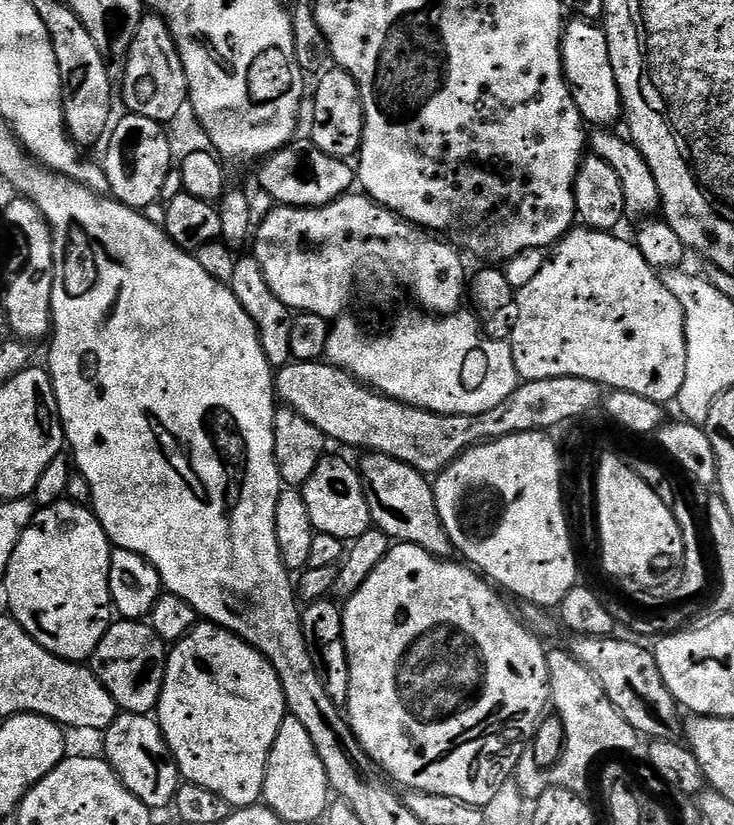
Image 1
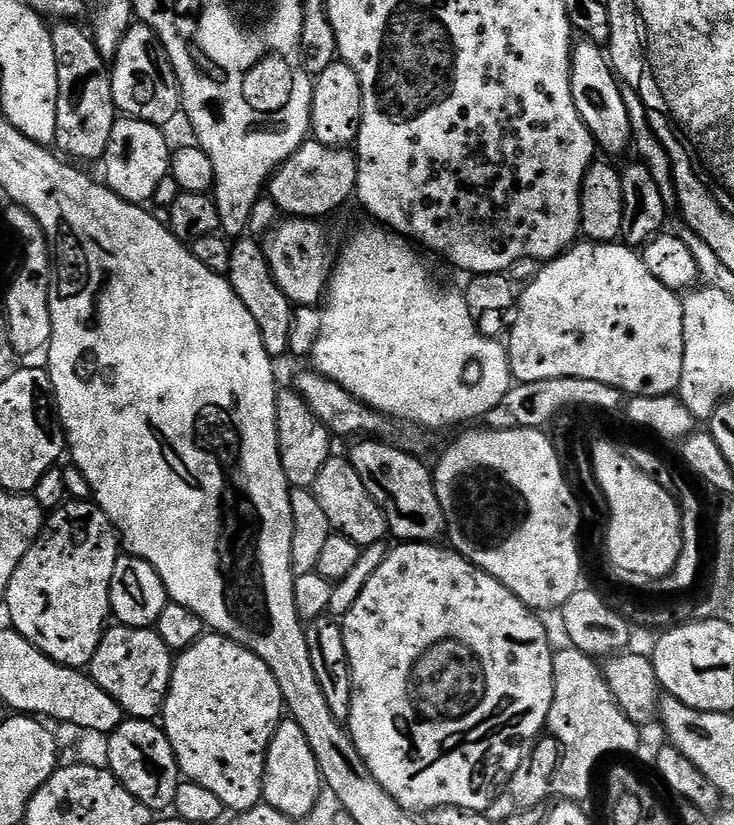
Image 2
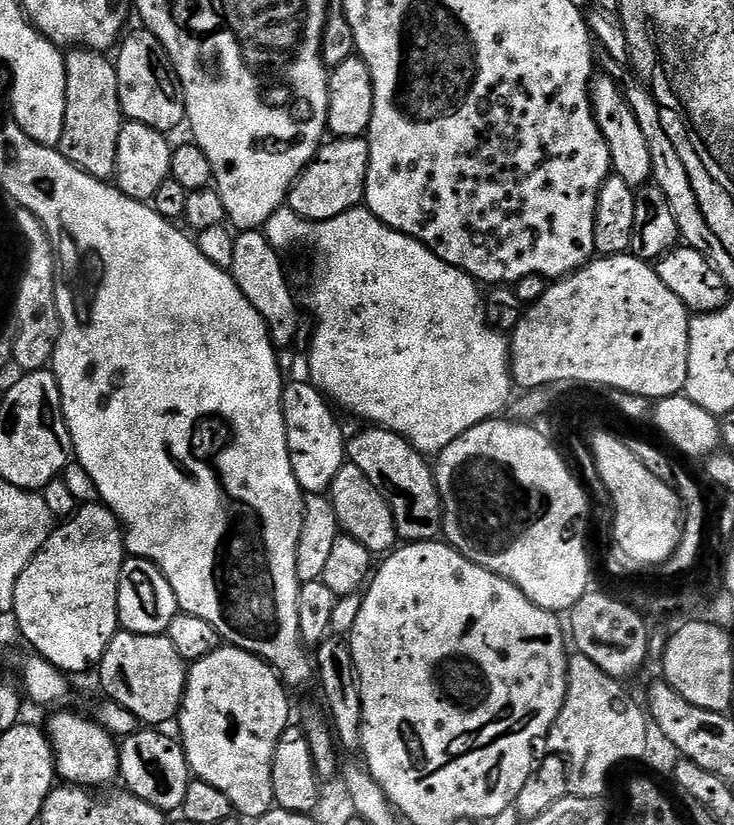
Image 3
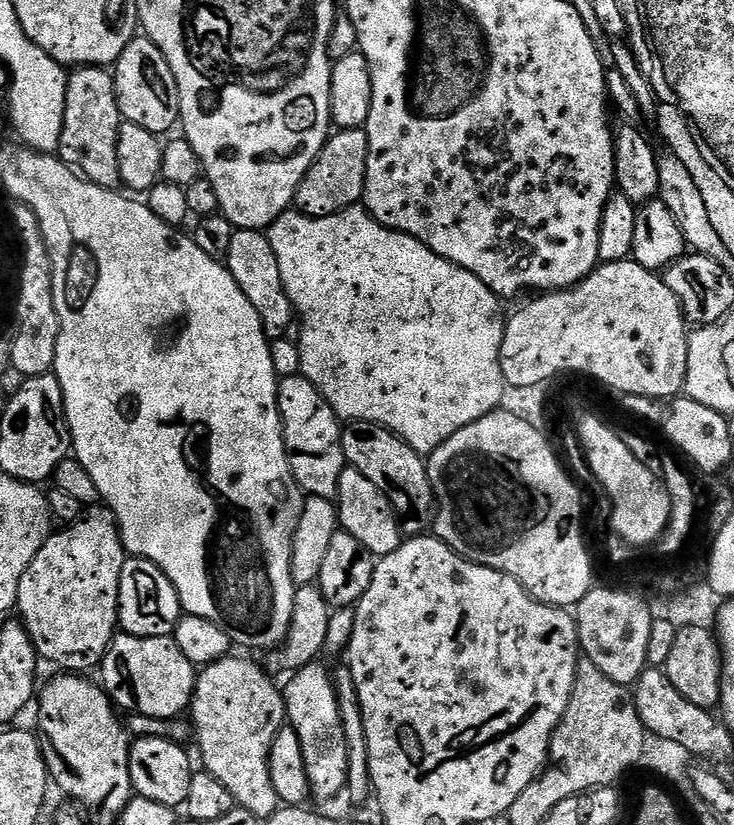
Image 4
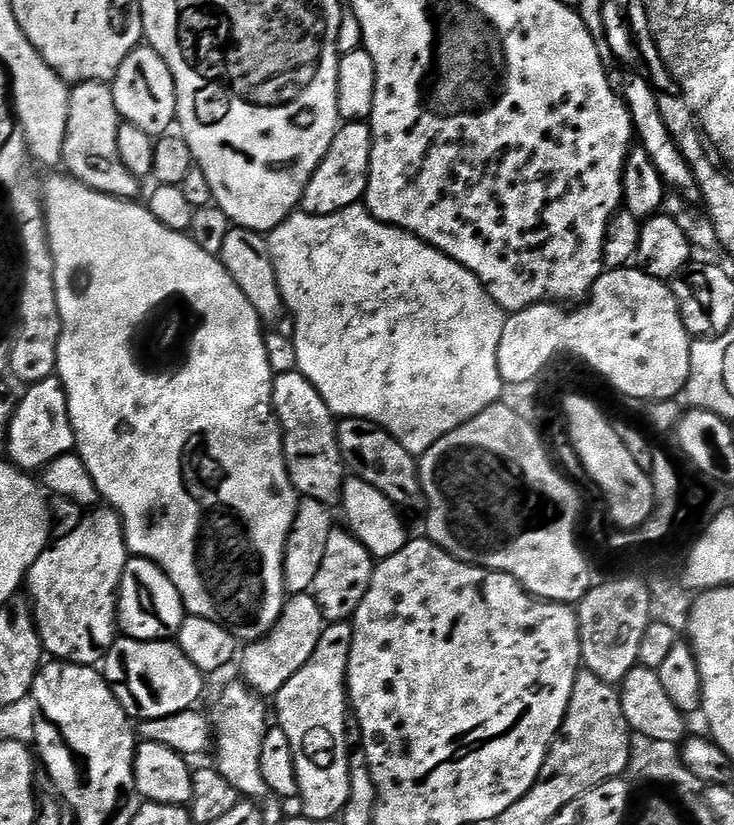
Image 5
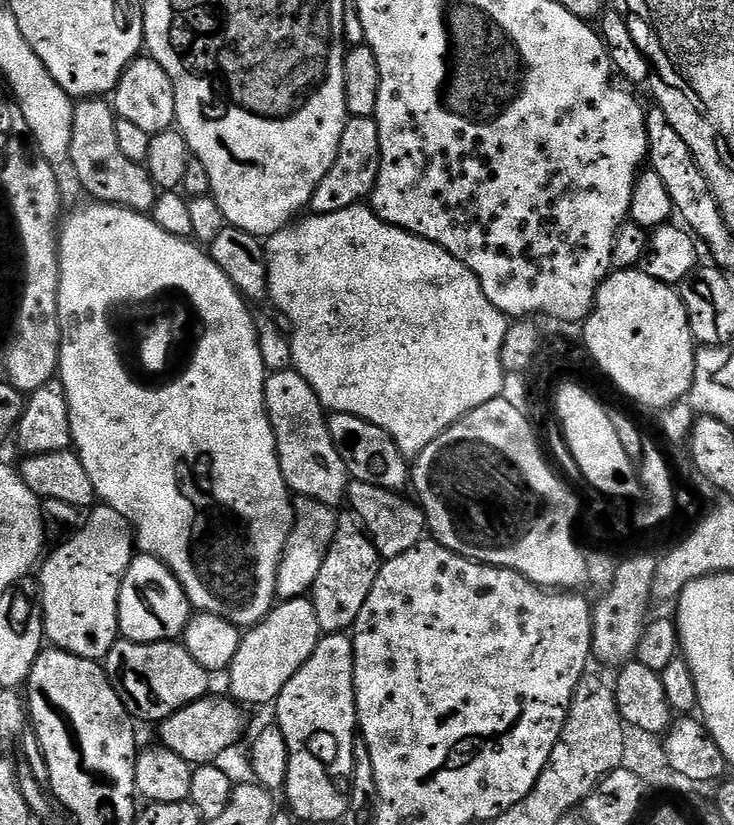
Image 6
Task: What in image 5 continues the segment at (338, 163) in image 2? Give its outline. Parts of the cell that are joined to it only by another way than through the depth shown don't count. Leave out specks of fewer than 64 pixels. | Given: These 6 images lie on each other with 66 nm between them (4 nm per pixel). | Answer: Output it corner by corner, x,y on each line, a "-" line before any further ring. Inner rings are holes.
363,120
341,123
336,130
334,142
330,142
330,150
326,150
326,158
322,158
318,170
314,170
314,178
310,178
310,183
306,185
299,211
311,216
325,216
338,214
338,210
346,210
361,203
368,189
371,153
371,123

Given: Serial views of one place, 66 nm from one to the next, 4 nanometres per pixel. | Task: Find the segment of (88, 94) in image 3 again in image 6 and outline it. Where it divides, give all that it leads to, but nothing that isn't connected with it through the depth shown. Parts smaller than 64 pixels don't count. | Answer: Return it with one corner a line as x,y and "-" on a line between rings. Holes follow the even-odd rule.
84,98
74,110
74,130
70,138
70,168
76,171
80,184
93,201
128,208
132,212
151,213
158,189
144,164
135,164
122,154
118,142
117,115
113,105
104,98

